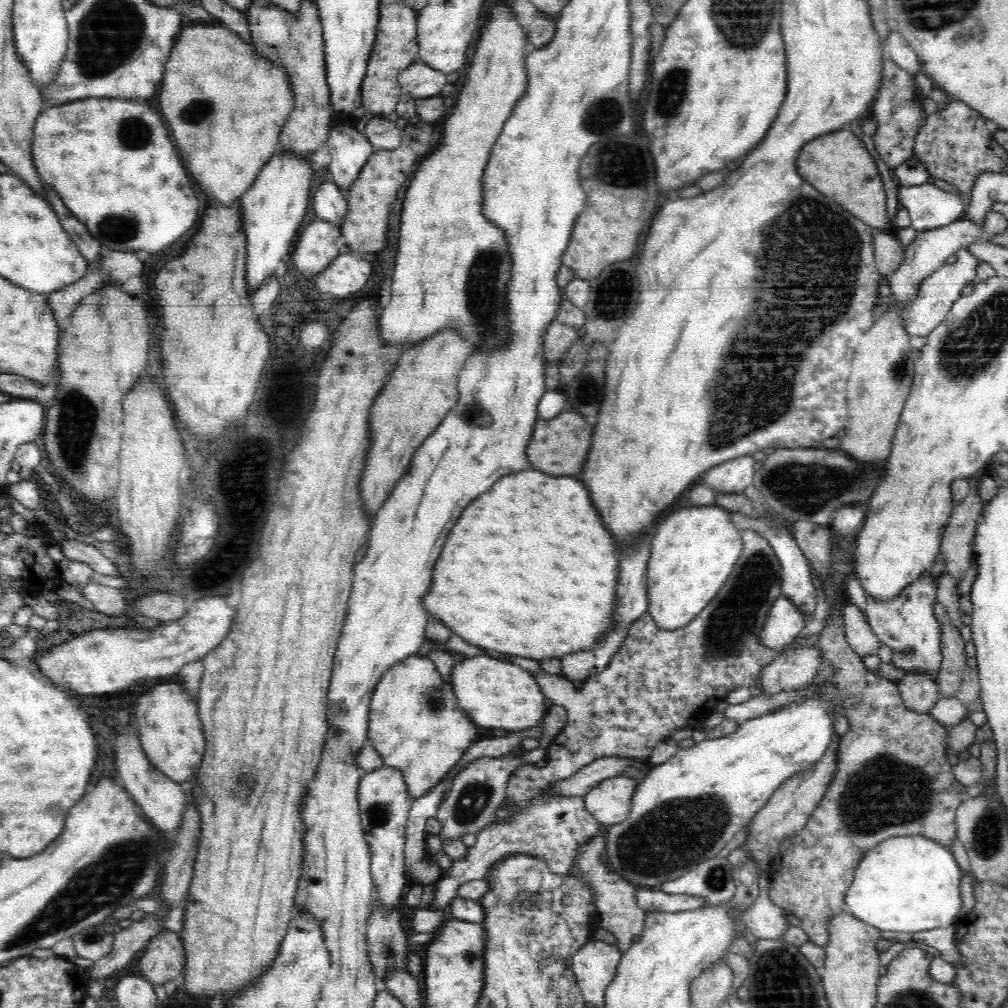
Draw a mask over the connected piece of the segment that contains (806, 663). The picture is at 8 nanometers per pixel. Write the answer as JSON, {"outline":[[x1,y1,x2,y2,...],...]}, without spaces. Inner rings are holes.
{"outline":[[816,644,793,647,778,654,774,662,763,669,756,687,768,694,806,688,819,673,820,662,823,662,822,651]]}

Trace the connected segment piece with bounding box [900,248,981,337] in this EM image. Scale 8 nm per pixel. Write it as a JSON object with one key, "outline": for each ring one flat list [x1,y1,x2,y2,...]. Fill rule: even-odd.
{"outline":[[960,248,956,252,956,256,957,259,954,263,945,264,937,268,936,272,932,272,930,276,926,276,920,282,920,288,918,288,916,298,914,300,908,300,900,308,902,321,904,321,904,329,906,329,909,335,927,337,944,320,953,302,962,294,962,288,966,284,975,282,978,279,976,268,978,268,978,262,981,260,972,255,968,249,964,248]]}

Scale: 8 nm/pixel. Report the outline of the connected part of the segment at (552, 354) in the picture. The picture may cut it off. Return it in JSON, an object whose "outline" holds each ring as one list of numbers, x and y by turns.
{"outline":[[552,321,543,336,543,357,547,362,559,362,578,338,574,327]]}

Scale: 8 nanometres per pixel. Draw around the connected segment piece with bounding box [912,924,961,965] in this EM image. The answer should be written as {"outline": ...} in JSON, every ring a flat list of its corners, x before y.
{"outline":[[955,924,912,933,912,941,935,948,948,963,961,964,961,956,956,949]]}

